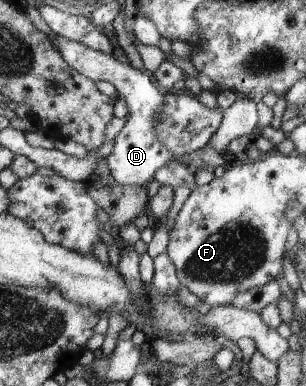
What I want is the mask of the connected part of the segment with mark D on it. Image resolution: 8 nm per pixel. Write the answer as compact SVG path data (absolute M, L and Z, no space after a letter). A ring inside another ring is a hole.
M61 37L56 40L51 39L51 41L71 68L94 83L105 81L112 84L119 97L124 98L128 105L128 114L125 116L126 125L113 139L114 150L104 159L107 162L109 174L119 186L146 187L153 181L158 170L164 169L164 166L170 165L172 162L178 162L192 170L198 170L205 167L216 169L218 166L227 166L233 161L227 156L227 152L219 152L209 145L194 150L192 153L177 155L158 139L156 126L160 123L161 109L164 107L164 98L168 90L160 87L157 83L153 84L148 74L137 70L128 62L120 62L114 58L113 54L91 50L78 42Z

